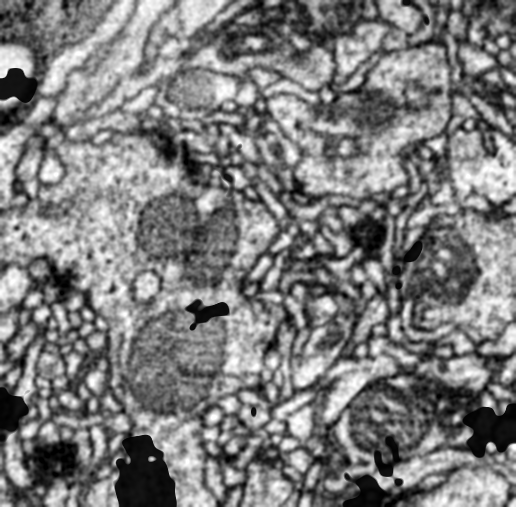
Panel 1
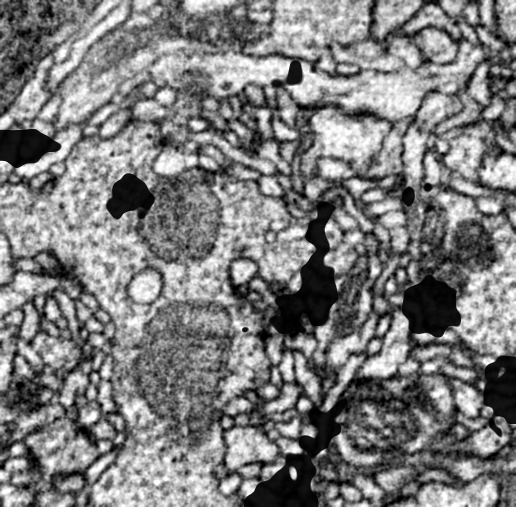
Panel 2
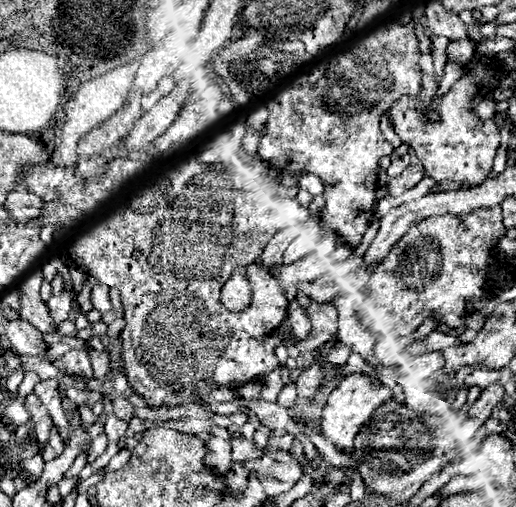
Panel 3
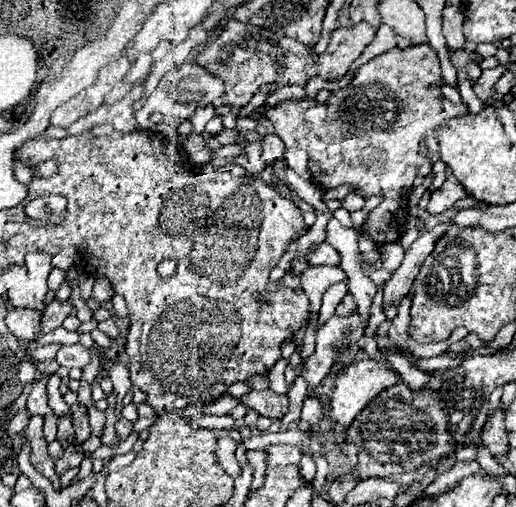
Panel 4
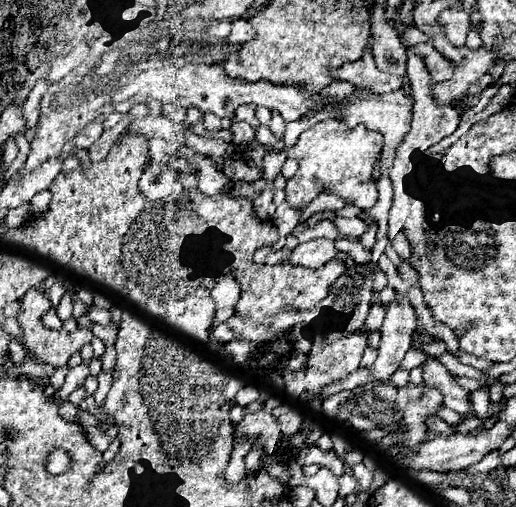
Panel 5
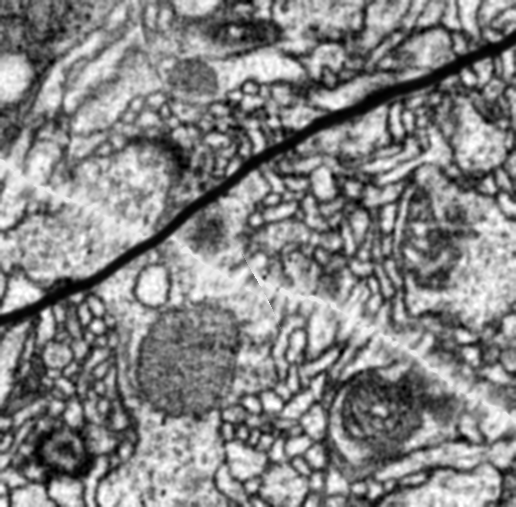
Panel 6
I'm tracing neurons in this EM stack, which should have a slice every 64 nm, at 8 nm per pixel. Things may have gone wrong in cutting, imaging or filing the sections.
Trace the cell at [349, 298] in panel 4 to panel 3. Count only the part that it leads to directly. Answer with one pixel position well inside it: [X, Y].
[325, 320]

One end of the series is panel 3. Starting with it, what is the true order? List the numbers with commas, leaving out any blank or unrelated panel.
3, 4, 1, 6, 2, 5

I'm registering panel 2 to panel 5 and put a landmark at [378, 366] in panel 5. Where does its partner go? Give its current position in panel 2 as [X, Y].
[383, 359]

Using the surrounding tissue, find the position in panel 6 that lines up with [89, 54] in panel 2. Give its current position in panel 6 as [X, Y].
[92, 68]

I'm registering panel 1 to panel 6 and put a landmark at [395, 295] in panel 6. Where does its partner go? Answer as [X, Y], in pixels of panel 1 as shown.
[414, 307]

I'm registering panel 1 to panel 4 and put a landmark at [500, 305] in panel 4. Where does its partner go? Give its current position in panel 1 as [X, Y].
[494, 301]

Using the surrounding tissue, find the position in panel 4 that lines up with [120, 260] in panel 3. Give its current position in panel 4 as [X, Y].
[151, 271]

